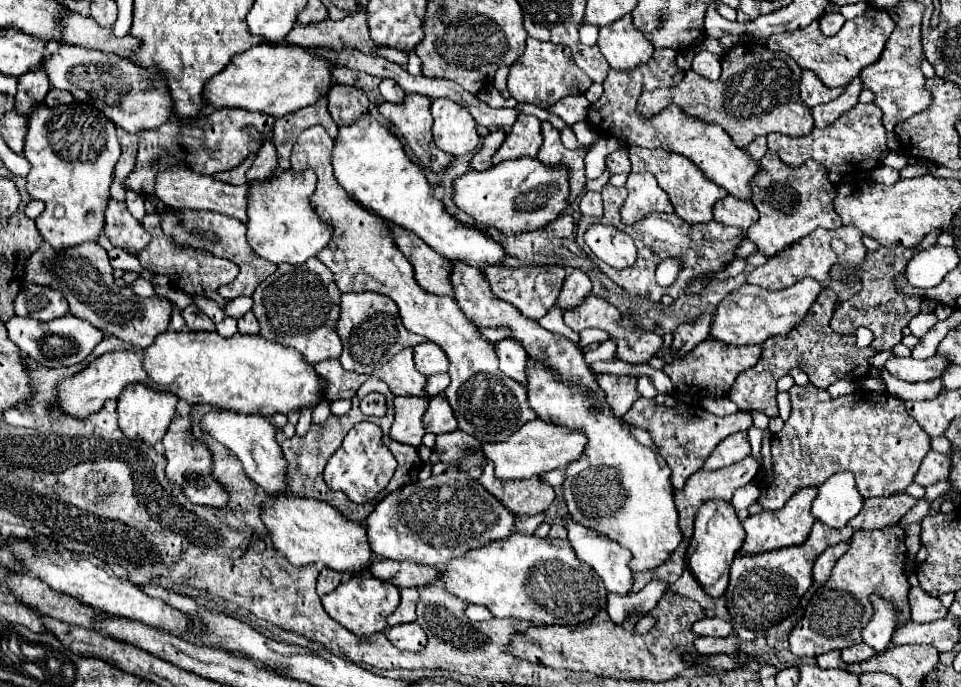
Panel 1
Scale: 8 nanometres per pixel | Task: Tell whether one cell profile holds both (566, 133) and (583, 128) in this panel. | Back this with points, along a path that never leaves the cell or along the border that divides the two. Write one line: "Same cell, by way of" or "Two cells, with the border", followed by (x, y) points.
Two cells, with the border (571, 126), (572, 131), (574, 131), (578, 141), (582, 145), (590, 146)

